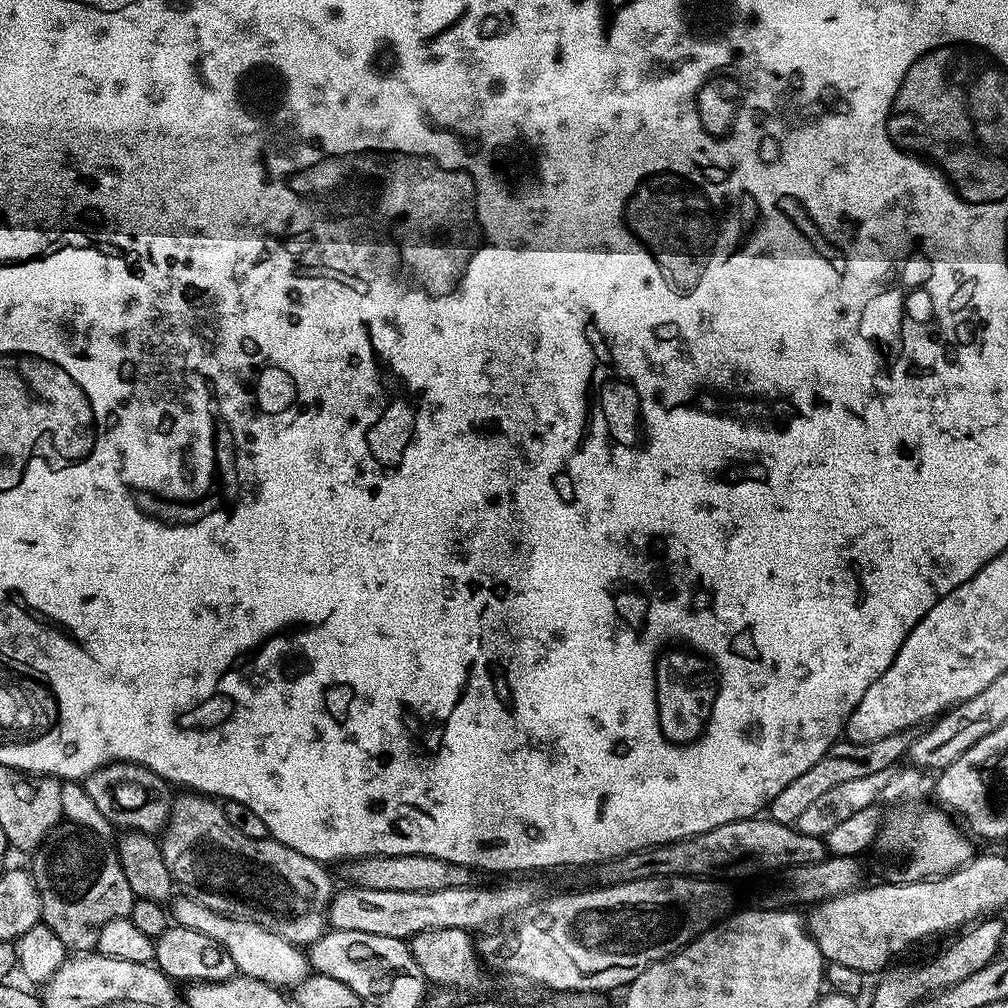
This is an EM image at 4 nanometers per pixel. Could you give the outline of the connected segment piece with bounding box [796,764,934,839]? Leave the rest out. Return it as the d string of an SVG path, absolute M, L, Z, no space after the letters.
M892 765L884 771L870 774L869 777L854 778L853 781L842 782L841 785L826 790L809 809L799 815L796 823L797 831L804 836L816 839L824 838L834 826L846 822L847 818L851 818L853 814L861 810L883 805L882 802L898 802L900 800L918 802L926 793L929 795L934 788L933 783L930 780L928 783L924 776L927 775L913 765Z

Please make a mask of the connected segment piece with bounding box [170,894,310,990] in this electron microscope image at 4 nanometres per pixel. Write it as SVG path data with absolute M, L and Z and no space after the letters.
M180 895L171 901L171 904L173 903L172 910L170 908L171 919L179 927L201 932L203 936L211 938L213 944L219 944L224 953L231 958L235 971L241 977L248 976L250 979L260 980L277 990L295 989L308 979L310 960L305 953L304 956L300 953L303 951L297 945L289 943L283 936L277 936L275 932L254 926L251 919L227 920L226 917L219 916L214 909L207 908L199 899Z

